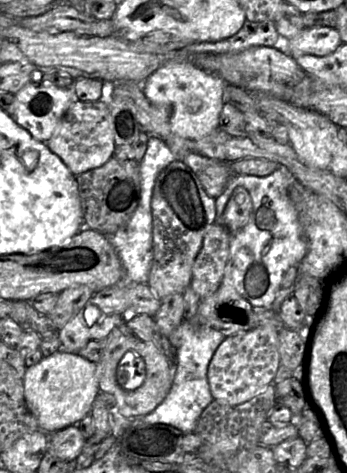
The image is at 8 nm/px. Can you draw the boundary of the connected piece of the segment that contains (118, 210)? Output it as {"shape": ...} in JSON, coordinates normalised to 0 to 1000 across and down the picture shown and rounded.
{"shape":[[[320,332],[294,351],[219,374],[248,480],[303,497],[323,497],[369,469],[403,421],[401,355],[403,342],[389,336],[349,340]]]}

